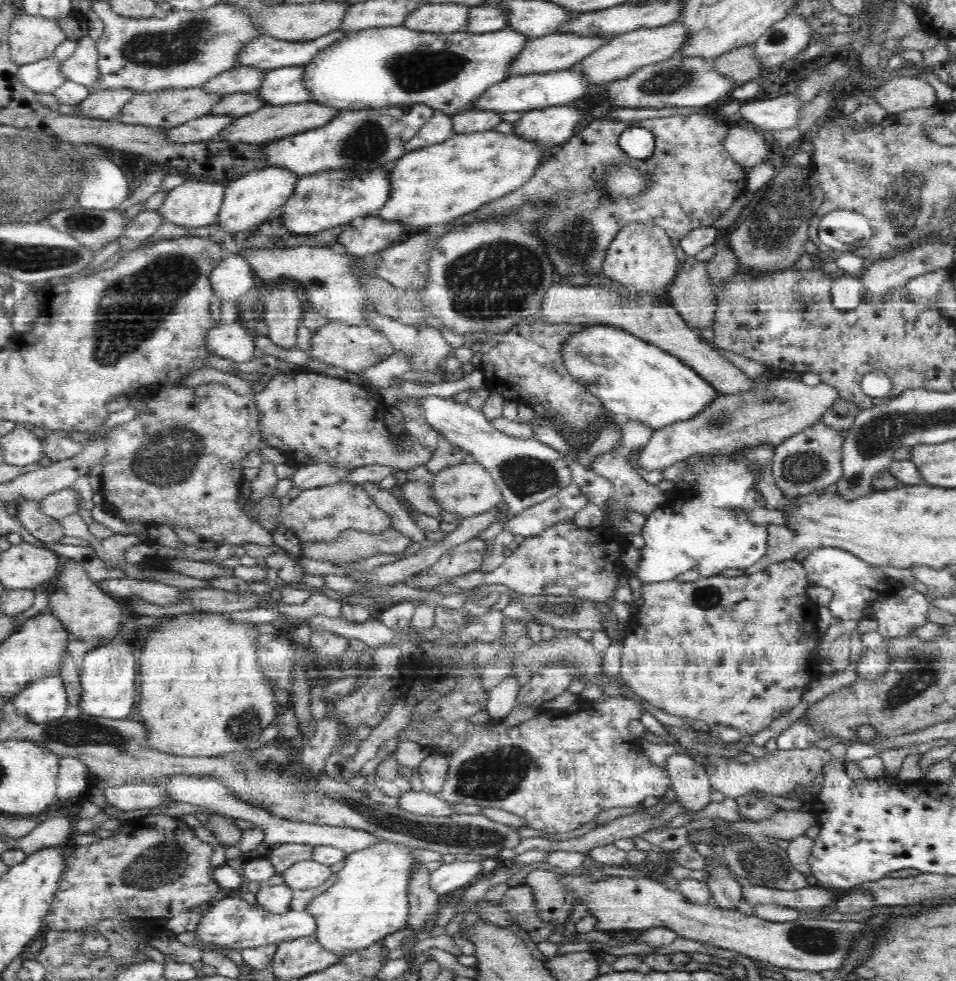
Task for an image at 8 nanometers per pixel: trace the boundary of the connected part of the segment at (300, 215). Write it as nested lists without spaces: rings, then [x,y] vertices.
[[[387,168],[363,170],[322,170],[319,174],[299,177],[290,198],[277,212],[284,226],[296,234],[314,234],[320,230],[349,226],[356,216],[376,212],[389,198],[390,182]]]

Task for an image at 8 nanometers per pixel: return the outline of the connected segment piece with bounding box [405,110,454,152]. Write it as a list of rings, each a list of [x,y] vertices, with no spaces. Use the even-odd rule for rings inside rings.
[[[436,110],[432,118],[428,119],[428,122],[419,128],[417,134],[406,142],[406,152],[446,142],[454,136],[454,132],[451,130],[453,125],[451,122],[450,115]]]

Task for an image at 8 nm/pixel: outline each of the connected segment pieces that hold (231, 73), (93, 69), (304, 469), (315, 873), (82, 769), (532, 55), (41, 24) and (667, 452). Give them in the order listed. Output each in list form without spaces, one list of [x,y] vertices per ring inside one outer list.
[[[238,65],[210,78],[203,84],[203,90],[226,97],[234,92],[255,92],[261,85],[265,72],[266,70],[257,70],[251,66]]]
[[[86,35],[80,37],[77,43],[76,52],[70,58],[61,61],[59,69],[68,81],[90,88],[97,82],[99,74],[96,41]]]
[[[310,464],[296,467],[292,477],[292,485],[301,491],[316,489],[328,485],[336,485],[346,479],[352,470],[342,469],[342,466]]]
[[[313,859],[294,863],[283,873],[284,884],[292,891],[320,887],[330,876],[332,876],[330,866]]]
[[[79,758],[60,759],[57,770],[57,797],[60,802],[83,799],[89,790],[86,774],[89,769]]]
[[[552,32],[546,36],[533,37],[523,46],[523,49],[510,62],[508,77],[518,77],[522,74],[544,74],[563,70],[572,66],[580,59],[586,58],[592,51],[612,40],[612,37],[577,36],[577,34],[559,34]]]
[[[23,12],[8,27],[11,60],[18,65],[52,58],[54,49],[64,39],[66,35],[55,22]]]
[[[770,378],[766,385],[752,388],[740,394],[720,393],[698,416],[685,421],[670,423],[655,430],[648,444],[640,447],[638,466],[645,470],[664,470],[675,462],[694,457],[696,454],[711,454],[728,457],[754,446],[778,446],[786,438],[818,425],[822,416],[839,398],[834,386],[823,382],[808,386],[802,380]]]

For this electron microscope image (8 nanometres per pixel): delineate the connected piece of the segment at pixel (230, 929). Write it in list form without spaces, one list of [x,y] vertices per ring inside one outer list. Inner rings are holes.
[[[228,895],[208,908],[195,929],[200,944],[204,944],[202,948],[222,954],[222,950],[240,952],[244,948],[260,948],[264,944],[282,944],[307,938],[315,934],[317,926],[315,917],[308,912],[304,916],[290,916],[290,912],[276,913],[264,909],[262,905],[250,906],[247,901],[240,900],[240,897]]]

